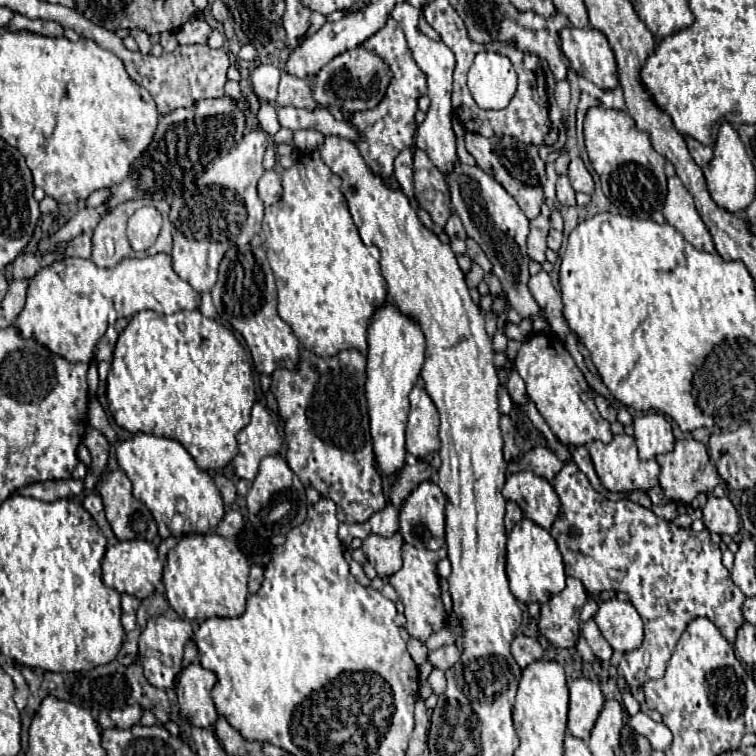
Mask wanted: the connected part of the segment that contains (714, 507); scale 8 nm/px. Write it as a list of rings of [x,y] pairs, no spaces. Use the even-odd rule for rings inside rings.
[[[709,497],[703,507],[703,523],[709,531],[719,535],[735,535],[739,533],[739,513],[735,511],[729,497]]]

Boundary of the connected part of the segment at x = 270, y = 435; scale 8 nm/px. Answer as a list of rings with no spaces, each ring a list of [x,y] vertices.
[[[261,403],[253,405],[251,423],[237,435],[239,455],[233,459],[235,475],[241,479],[255,479],[259,461],[267,455],[275,455],[281,447],[281,437],[277,427]]]

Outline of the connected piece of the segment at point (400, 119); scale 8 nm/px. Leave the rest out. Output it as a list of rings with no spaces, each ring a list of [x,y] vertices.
[[[391,17],[387,21],[387,25],[379,31],[379,35],[373,35],[371,39],[367,39],[367,43],[363,43],[363,47],[367,47],[369,51],[375,51],[379,57],[383,57],[385,63],[391,65],[393,79],[391,79],[391,87],[387,89],[387,95],[383,97],[383,103],[379,103],[379,107],[375,107],[375,111],[355,113],[355,119],[351,119],[351,123],[363,135],[363,143],[357,143],[357,147],[361,149],[361,155],[367,161],[367,165],[381,177],[391,177],[395,157],[405,147],[413,145],[413,135],[417,129],[417,123],[415,123],[417,101],[419,101],[419,97],[427,95],[425,75],[419,71],[419,67],[411,59],[411,53],[407,51],[405,35],[403,35],[403,31],[399,31],[399,25]]]

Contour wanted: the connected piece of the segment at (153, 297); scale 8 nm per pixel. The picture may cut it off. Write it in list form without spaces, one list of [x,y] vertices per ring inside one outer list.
[[[157,253],[147,255],[143,259],[137,257],[125,257],[115,267],[103,269],[97,267],[91,259],[79,259],[79,257],[63,257],[61,261],[53,263],[51,267],[41,269],[27,289],[27,303],[23,311],[19,313],[15,325],[23,337],[35,337],[39,343],[43,343],[53,353],[65,357],[67,361],[83,361],[89,363],[93,359],[97,341],[105,333],[108,325],[116,322],[117,317],[133,317],[139,311],[151,309],[163,315],[171,315],[177,311],[193,311],[201,307],[201,295],[179,275],[173,271],[171,255]]]

